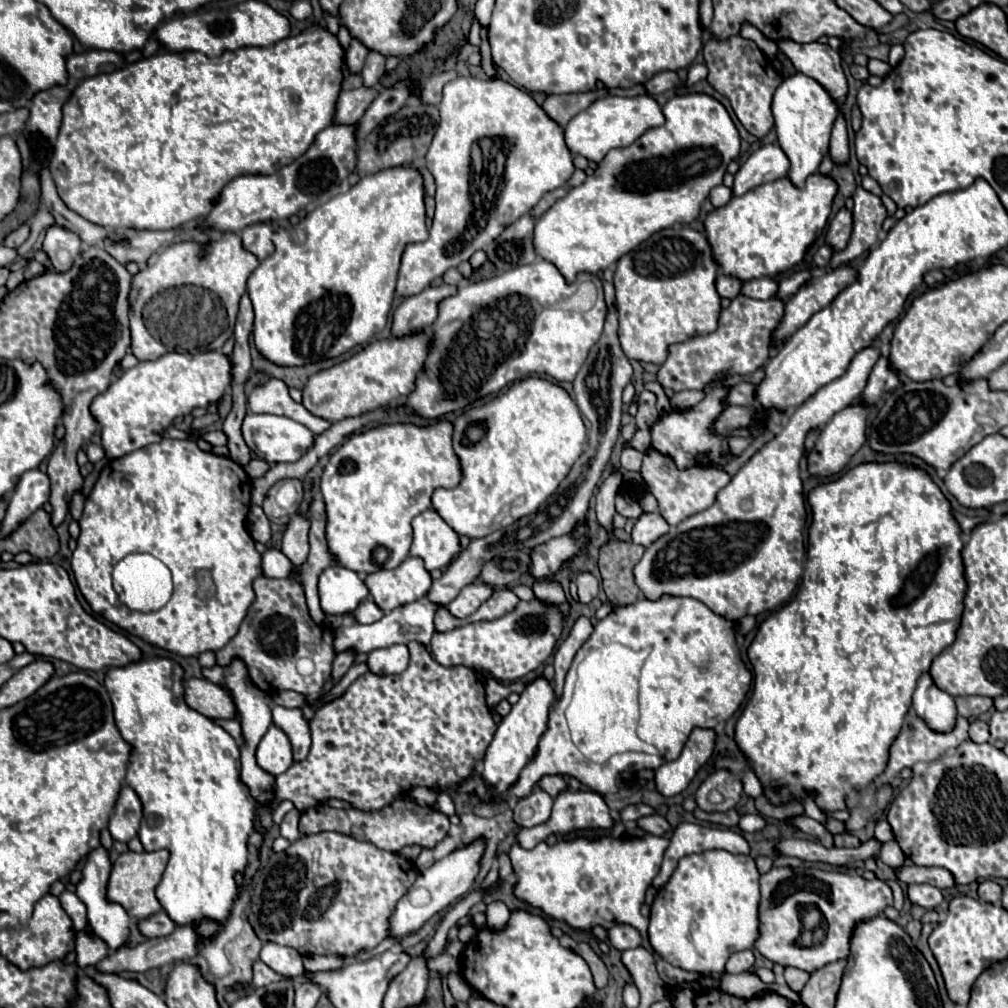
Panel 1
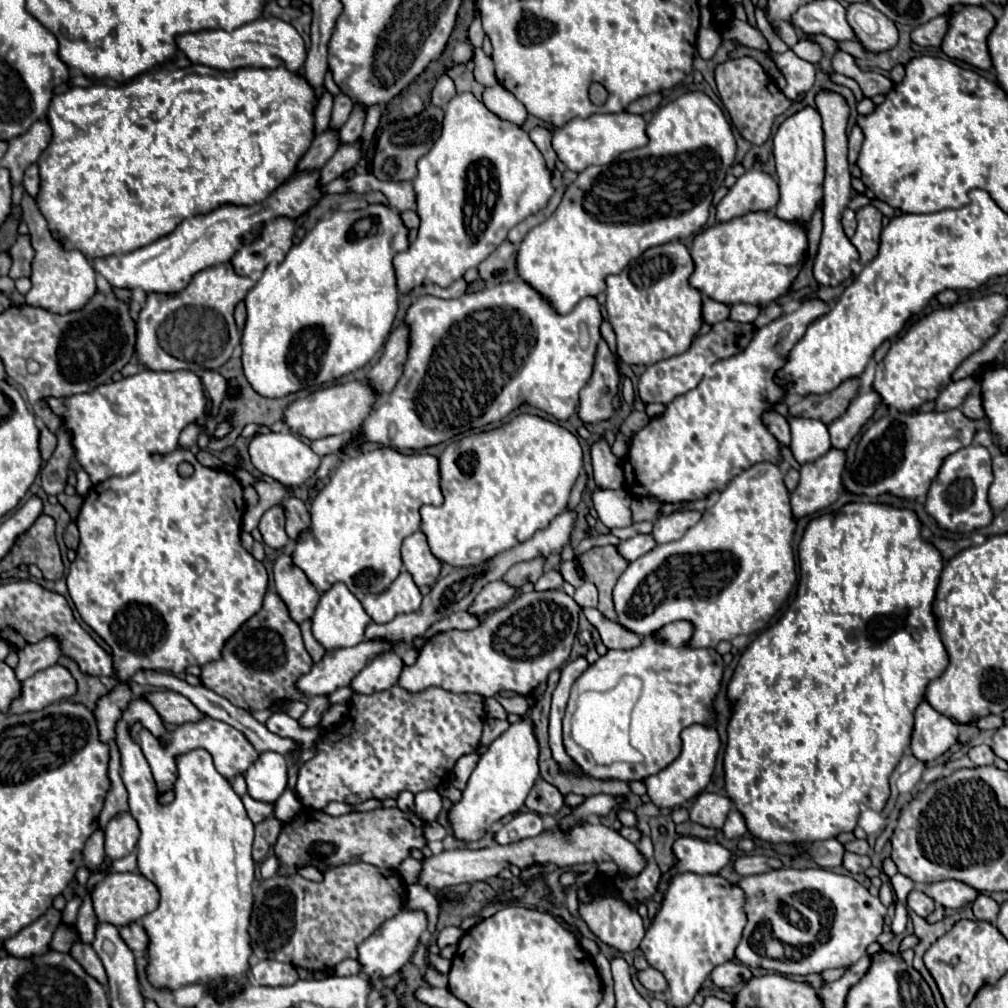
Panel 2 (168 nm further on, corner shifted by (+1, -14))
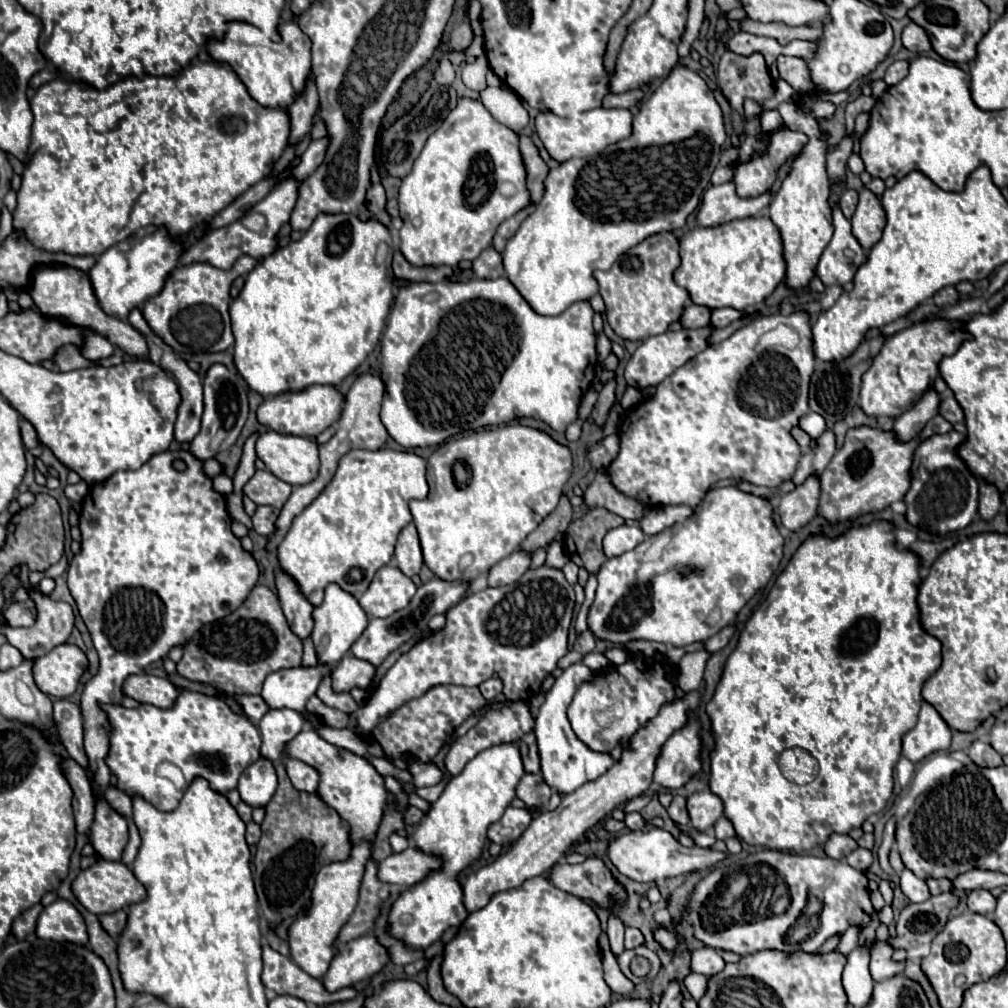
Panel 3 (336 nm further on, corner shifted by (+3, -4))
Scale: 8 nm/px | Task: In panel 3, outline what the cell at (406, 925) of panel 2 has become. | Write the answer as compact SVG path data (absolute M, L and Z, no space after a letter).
M360 936L350 940L334 956L324 986L328 990L340 990L352 986L360 980L368 980L378 974L390 962L390 952L384 948L376 936Z

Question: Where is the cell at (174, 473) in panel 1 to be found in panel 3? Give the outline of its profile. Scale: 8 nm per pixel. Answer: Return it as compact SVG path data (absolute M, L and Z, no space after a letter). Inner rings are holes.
M166 450L152 456L142 468L112 474L104 482L92 484L80 510L82 550L72 558L68 568L68 588L78 612L88 626L100 656L98 674L86 682L82 692L84 748L94 772L94 790L104 792L110 784L106 756L110 750L110 722L100 704L120 704L122 686L128 676L140 674L148 664L170 654L174 646L184 646L206 624L232 614L256 586L260 570L252 552L244 550L240 538L232 534L224 494L214 490L212 478L204 472L202 460L190 450ZM182 458L186 470L174 470L172 462Z

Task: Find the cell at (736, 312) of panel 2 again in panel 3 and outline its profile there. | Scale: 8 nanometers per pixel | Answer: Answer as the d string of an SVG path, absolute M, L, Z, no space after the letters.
M718 308L718 310L714 310L710 324L712 324L714 328L724 328L724 326L728 326L730 322L738 320L740 316L742 316L742 312L736 310L736 308Z

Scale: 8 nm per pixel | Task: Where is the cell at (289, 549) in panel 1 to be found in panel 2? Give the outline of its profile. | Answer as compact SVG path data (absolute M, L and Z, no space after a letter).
M282 554L274 562L274 584L276 584L278 596L284 600L296 624L302 624L304 620L312 618L312 612L316 610L316 600L320 600L320 594L308 582L304 572L292 564L290 554Z

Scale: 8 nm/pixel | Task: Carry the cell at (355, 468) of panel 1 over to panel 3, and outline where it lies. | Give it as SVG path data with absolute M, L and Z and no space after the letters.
M350 450L340 458L338 470L332 482L320 492L320 496L306 506L292 522L284 540L278 546L280 566L298 582L302 594L318 606L322 592L330 582L338 582L346 592L360 598L370 586L374 574L392 562L394 544L400 530L412 522L408 502L412 498L426 498L426 460L414 452L402 450Z

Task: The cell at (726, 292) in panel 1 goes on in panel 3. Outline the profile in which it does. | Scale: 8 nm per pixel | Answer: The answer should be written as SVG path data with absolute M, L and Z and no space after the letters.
M688 302L684 306L684 314L682 314L682 326L684 328L702 328L710 324L710 316L712 310L708 306L700 306L694 302Z

